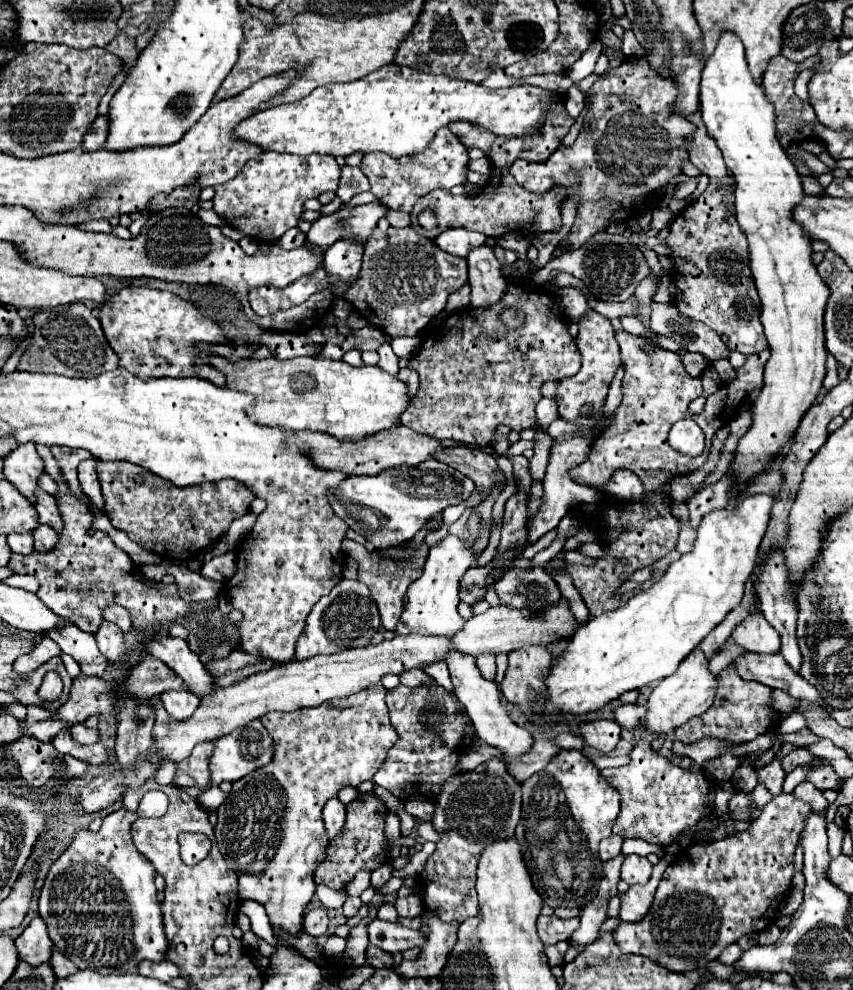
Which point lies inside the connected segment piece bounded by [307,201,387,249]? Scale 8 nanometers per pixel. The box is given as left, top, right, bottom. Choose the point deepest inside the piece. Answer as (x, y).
(360, 221)

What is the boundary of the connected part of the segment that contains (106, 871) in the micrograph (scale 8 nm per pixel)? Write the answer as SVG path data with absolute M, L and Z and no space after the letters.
M121 807L103 819L99 833L81 831L71 847L53 863L41 889L39 915L47 925L49 937L53 945L79 969L97 969L99 973L119 969L121 973L137 973L139 961L161 961L165 957L167 937L163 933L163 915L153 883L157 873L151 861L137 853L131 841L131 825L137 817L141 817L141 813Z

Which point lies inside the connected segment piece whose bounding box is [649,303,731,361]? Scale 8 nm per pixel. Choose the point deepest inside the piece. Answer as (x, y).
(697, 337)

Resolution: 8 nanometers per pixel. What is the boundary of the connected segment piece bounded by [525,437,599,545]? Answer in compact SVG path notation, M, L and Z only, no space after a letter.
M579 437L565 439L565 441L553 445L551 459L549 459L549 467L547 467L547 473L545 473L545 479L543 479L543 489L545 489L543 503L541 503L539 511L533 517L529 517L529 521L527 521L527 543L525 545L537 543L539 537L543 537L547 531L556 528L559 521L568 513L569 501L577 499L581 503L599 502L599 493L596 489L577 484L569 478L568 474L573 467L577 467L577 465L581 465L581 463L587 461L589 449L591 449L591 443L589 441L581 441Z

